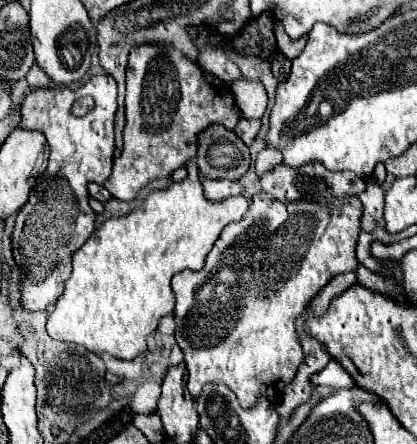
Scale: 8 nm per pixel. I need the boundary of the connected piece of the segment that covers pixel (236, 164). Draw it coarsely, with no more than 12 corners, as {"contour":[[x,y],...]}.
{"contour":[[234,131],[198,135],[196,165],[206,179],[238,181],[250,153]]}

